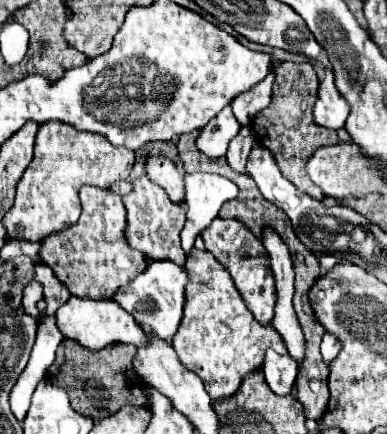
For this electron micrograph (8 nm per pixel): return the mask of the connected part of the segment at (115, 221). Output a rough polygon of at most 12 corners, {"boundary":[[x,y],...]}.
{"boundary":[[81,188],[75,226],[39,262],[79,298],[111,296],[147,268],[117,194]]}

